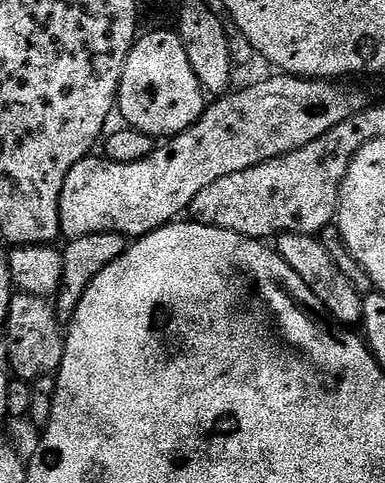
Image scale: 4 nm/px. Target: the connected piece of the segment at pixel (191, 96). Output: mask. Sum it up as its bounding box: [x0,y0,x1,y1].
[118,30,206,140]

